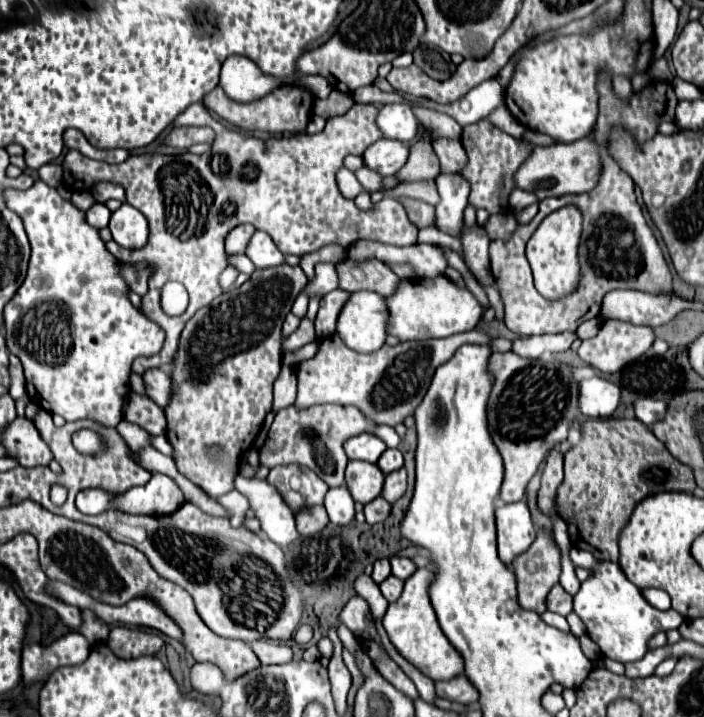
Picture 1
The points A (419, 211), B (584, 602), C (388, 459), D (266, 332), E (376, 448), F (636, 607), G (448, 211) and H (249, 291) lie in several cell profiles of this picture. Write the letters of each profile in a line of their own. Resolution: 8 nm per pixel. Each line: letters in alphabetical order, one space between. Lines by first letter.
A
B F
C
D H
E
G

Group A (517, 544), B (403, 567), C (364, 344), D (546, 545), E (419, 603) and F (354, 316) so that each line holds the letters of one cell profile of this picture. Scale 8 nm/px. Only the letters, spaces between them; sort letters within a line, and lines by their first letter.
A
B
C F
D
E

